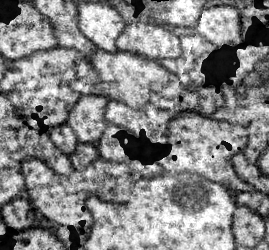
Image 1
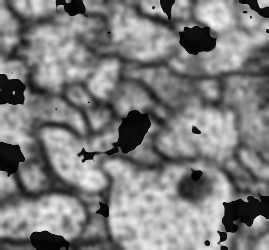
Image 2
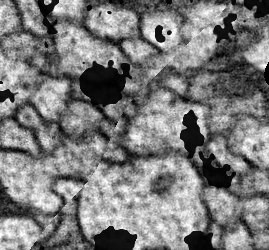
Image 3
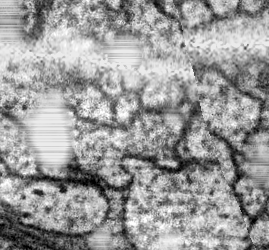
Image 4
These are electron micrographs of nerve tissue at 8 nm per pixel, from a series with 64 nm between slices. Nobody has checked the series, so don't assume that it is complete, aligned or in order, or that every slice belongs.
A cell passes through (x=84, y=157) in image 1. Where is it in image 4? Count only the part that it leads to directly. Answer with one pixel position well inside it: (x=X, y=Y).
(x=128, y=105)

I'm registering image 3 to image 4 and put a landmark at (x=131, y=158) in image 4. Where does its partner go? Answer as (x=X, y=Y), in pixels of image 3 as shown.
(x=58, y=179)

